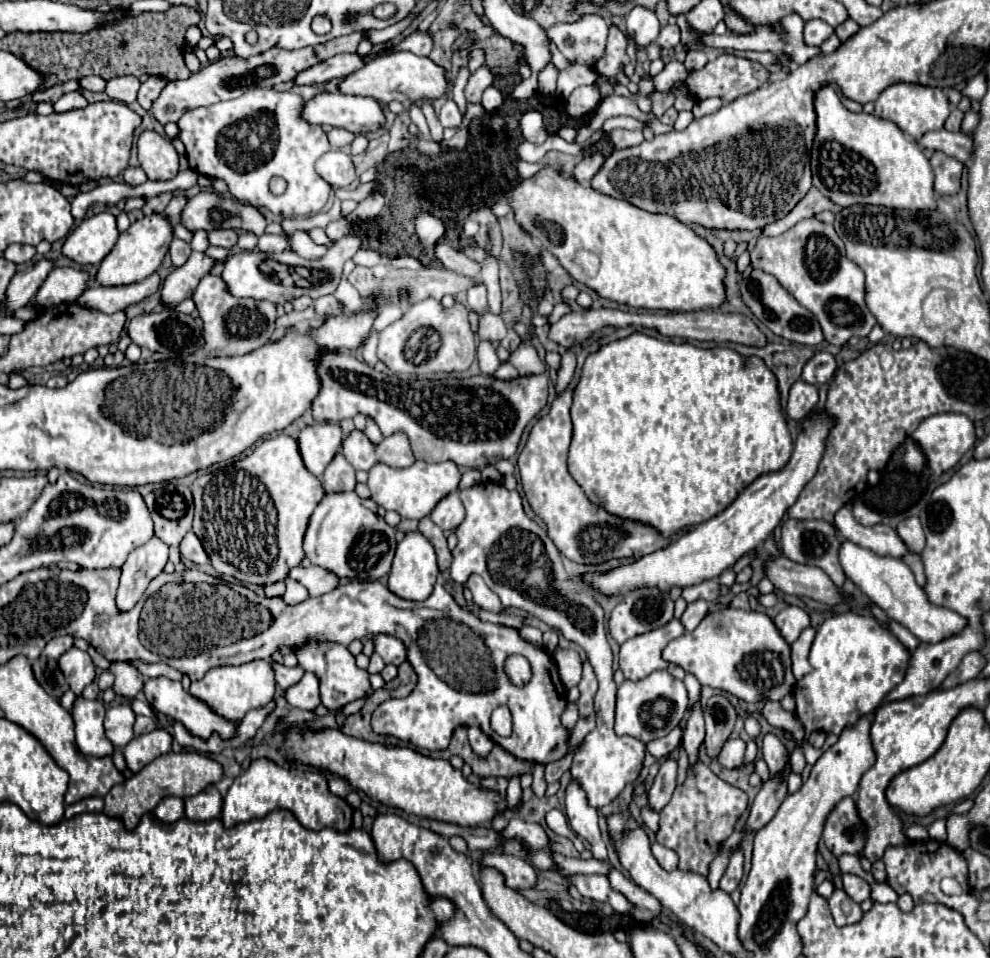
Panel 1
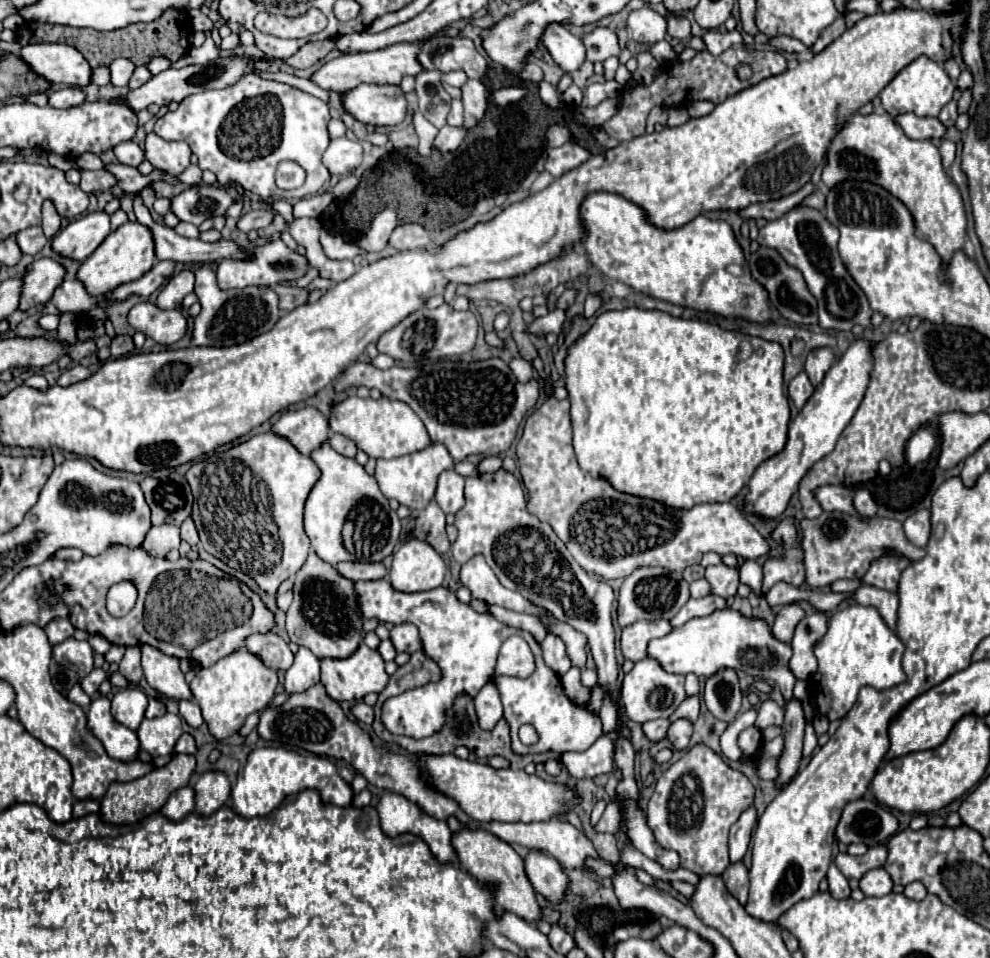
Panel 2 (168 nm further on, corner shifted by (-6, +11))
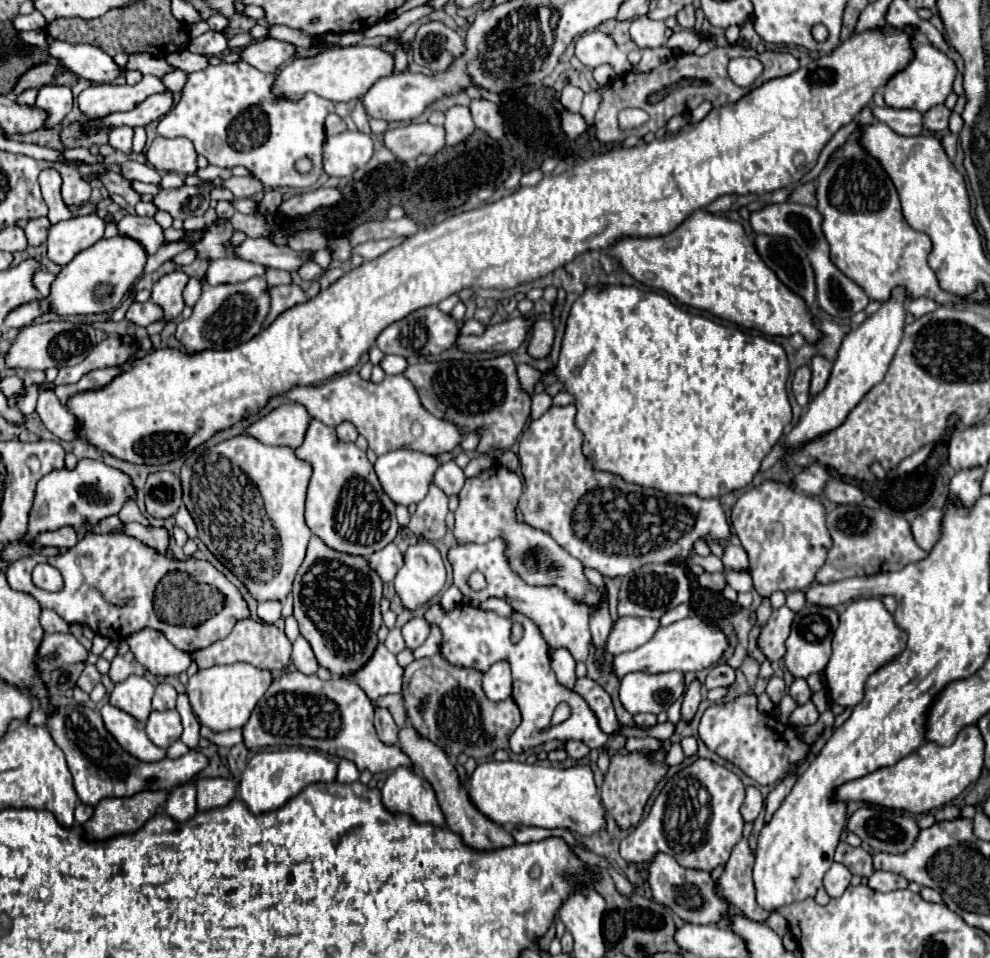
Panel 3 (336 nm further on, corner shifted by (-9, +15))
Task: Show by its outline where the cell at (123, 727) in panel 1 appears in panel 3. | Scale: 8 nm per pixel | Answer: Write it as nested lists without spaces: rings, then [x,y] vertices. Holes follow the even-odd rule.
[[[129,676],[125,682],[115,684],[115,690],[109,696],[109,704],[131,714],[135,720],[145,722],[151,714],[153,684],[143,676]]]

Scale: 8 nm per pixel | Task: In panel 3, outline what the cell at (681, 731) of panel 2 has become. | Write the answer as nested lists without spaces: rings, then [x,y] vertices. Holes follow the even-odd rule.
[[[695,680],[685,692],[683,706],[681,706],[681,720],[691,722],[695,712],[697,712],[697,708],[699,708],[699,702],[701,702],[701,684]]]

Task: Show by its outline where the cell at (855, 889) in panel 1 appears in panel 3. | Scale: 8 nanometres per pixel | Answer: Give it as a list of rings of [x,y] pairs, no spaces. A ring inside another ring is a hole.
[[[877,870],[869,878],[869,886],[877,892],[891,892],[891,890],[897,890],[897,888],[907,888],[907,884],[909,882],[903,876],[897,876],[897,874],[885,872],[885,870]]]

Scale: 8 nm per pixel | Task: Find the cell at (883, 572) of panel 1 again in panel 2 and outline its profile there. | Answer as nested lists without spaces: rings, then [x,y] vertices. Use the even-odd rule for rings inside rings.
[[[886,554],[884,558],[876,560],[870,570],[866,572],[866,576],[862,578],[864,584],[868,586],[876,586],[876,588],[882,588],[882,590],[890,590],[890,592],[896,592],[896,586],[898,586],[898,578],[902,574],[902,570],[908,566],[910,562],[902,556],[892,556],[892,554]]]

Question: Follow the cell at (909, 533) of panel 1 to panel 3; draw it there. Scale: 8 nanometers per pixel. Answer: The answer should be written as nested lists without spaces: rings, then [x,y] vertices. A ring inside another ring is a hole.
[[[929,508],[911,522],[911,532],[915,542],[927,552],[929,548],[933,548],[933,544],[937,542],[937,536],[941,534],[941,516],[943,516],[943,510]]]

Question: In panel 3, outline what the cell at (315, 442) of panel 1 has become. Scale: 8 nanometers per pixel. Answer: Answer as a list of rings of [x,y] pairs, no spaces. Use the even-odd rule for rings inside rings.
[[[291,402],[275,408],[255,424],[247,428],[247,434],[273,446],[299,448],[303,444],[305,432],[311,424],[311,416],[303,404]]]

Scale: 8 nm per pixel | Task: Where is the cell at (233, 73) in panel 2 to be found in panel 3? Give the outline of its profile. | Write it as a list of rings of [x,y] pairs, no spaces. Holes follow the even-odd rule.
[[[143,76],[135,86],[97,84],[79,94],[79,108],[87,118],[101,118],[109,112],[125,112],[147,100],[151,94],[161,94],[167,88],[157,76]]]

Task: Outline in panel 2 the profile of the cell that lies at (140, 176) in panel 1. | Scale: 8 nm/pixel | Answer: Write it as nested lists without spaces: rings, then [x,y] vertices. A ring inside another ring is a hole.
[[[132,140],[122,142],[122,144],[116,144],[112,150],[114,150],[114,156],[118,158],[118,162],[120,164],[126,164],[126,166],[138,166],[144,160],[144,152]]]

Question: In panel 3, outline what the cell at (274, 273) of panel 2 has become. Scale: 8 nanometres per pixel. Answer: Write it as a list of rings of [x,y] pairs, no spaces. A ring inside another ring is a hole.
[[[221,258],[209,264],[205,278],[209,284],[219,286],[219,284],[239,284],[255,276],[265,276],[265,272],[267,268],[261,264],[253,264],[237,258]]]

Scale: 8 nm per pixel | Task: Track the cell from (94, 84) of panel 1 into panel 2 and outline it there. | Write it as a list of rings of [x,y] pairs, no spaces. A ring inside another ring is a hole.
[[[118,58],[110,64],[110,76],[112,76],[112,84],[114,86],[126,86],[132,72],[136,70],[136,64],[126,60],[126,58]]]

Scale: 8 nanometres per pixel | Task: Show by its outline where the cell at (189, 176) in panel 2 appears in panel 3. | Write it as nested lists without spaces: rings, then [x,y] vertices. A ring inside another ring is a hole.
[[[207,166],[207,168],[199,168],[197,170],[199,178],[229,178],[229,176],[249,176],[249,172],[245,172],[245,168],[235,168],[235,170],[221,170],[217,166]]]

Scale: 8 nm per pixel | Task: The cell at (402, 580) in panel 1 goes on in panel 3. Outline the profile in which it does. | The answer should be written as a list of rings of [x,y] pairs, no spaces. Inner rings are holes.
[[[417,542],[403,554],[403,566],[395,576],[395,590],[405,608],[419,608],[433,600],[445,584],[441,552],[429,542]]]

